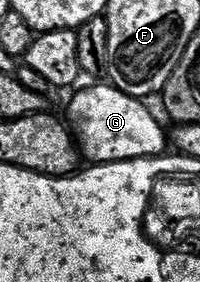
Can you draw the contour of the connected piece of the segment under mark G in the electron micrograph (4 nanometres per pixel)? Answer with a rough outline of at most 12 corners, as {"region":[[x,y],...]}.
{"region":[[76,89],[70,125],[95,164],[162,155],[146,101]]}

